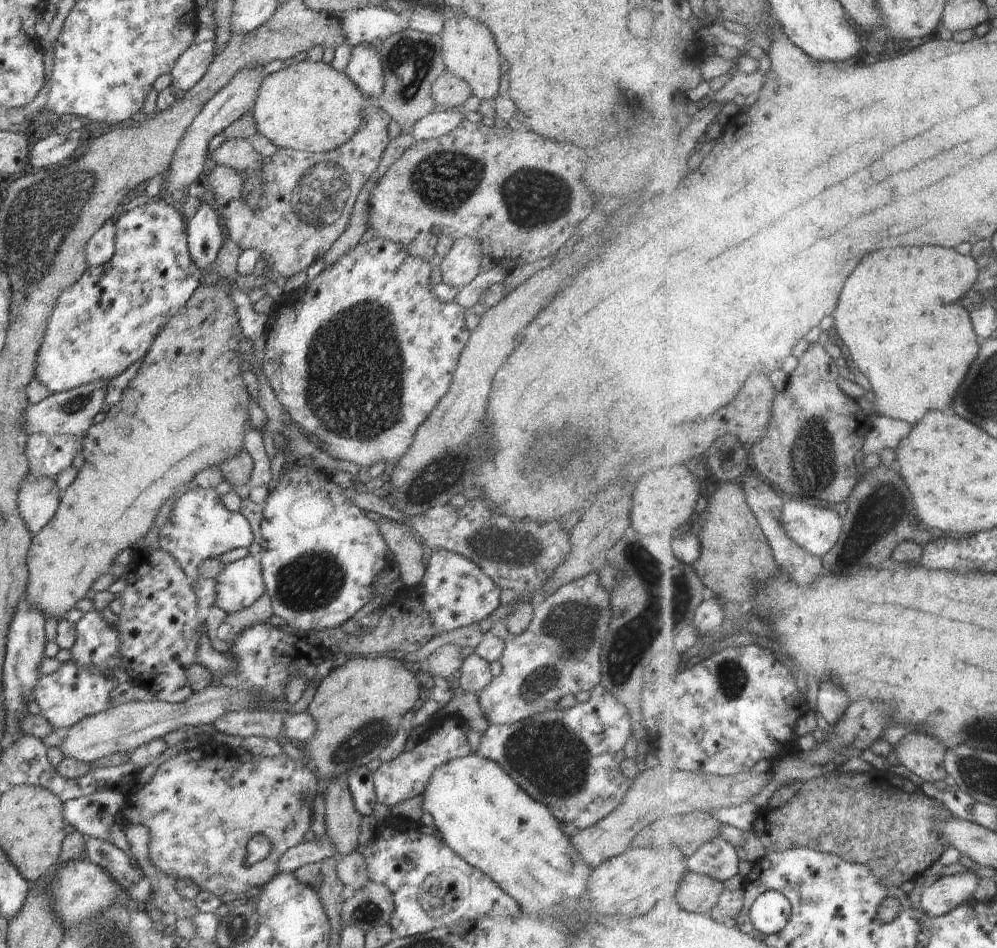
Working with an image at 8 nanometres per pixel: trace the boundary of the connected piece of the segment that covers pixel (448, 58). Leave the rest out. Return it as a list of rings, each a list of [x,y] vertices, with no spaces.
[[[458,14],[445,18],[444,26],[439,32],[442,39],[443,61],[448,71],[464,79],[472,89],[473,96],[479,99],[498,96],[500,82],[500,65],[503,58],[496,46],[493,34],[476,19]]]

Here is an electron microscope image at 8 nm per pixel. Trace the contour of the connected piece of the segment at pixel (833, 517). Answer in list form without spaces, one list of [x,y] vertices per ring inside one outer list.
[[[803,498],[785,504],[783,523],[794,542],[819,558],[838,544],[844,528],[842,514],[832,506],[810,504]]]

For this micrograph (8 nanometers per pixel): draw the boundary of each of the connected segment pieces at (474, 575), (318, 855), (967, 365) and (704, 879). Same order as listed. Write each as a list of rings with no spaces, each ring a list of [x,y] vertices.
[[[433,549],[432,555],[428,558],[428,566],[425,567],[421,586],[422,595],[420,597],[423,600],[424,608],[429,612],[435,631],[440,635],[474,623],[480,624],[501,606],[501,588],[471,560],[446,549]]]
[[[324,833],[311,841],[302,841],[289,848],[278,861],[277,873],[293,873],[301,866],[310,863],[322,863],[327,858],[335,857],[337,846]]]
[[[906,246],[906,248],[896,248],[896,250],[894,248],[892,250],[878,250],[876,254],[870,254],[868,258],[864,258],[864,266],[860,266],[860,270],[856,270],[856,274],[852,274],[852,282],[848,282],[848,286],[844,288],[844,294],[840,300],[840,310],[836,310],[836,322],[838,322],[836,330],[844,338],[844,342],[850,346],[852,358],[856,360],[860,370],[872,380],[872,388],[877,399],[874,403],[875,417],[878,415],[894,417],[918,426],[928,413],[952,408],[954,398],[956,398],[962,382],[966,380],[972,364],[980,356],[977,330],[974,330],[968,308],[962,304],[966,294],[970,290],[973,292],[979,278],[980,266],[978,266],[978,262],[974,262],[972,256],[964,256],[958,250],[948,250],[948,248],[940,248],[940,246],[916,246],[916,248]]]
[[[690,870],[682,881],[676,901],[687,911],[708,915],[719,905],[725,889],[718,879]]]

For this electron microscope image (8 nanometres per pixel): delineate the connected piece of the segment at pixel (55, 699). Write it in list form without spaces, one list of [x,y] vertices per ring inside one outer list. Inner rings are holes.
[[[72,660],[62,663],[58,671],[42,675],[36,683],[33,697],[40,706],[40,716],[47,719],[55,729],[69,729],[83,718],[111,708],[110,692],[117,682],[112,676],[97,675],[81,669]]]

